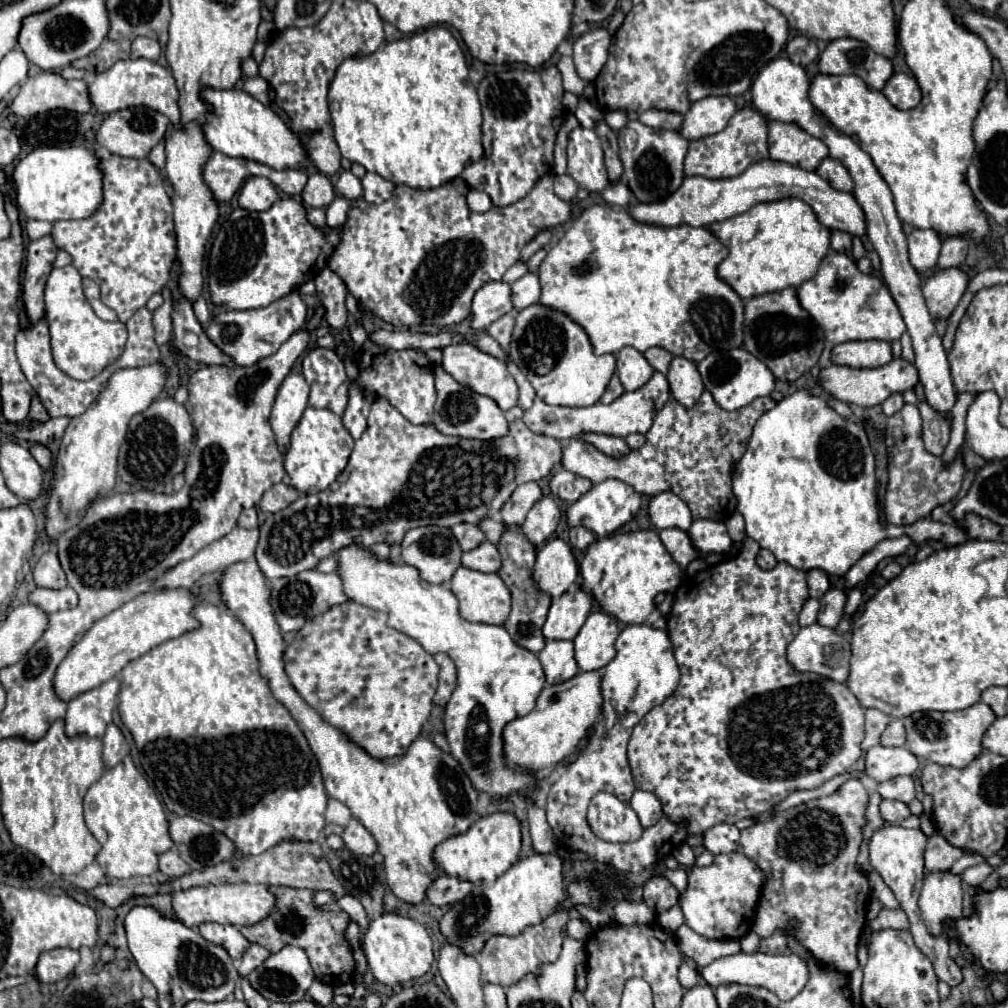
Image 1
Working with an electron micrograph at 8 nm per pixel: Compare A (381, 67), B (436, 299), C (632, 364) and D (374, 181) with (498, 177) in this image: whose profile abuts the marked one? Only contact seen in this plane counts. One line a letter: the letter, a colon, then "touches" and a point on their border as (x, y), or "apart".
A: touches (481, 132)
B: touches (525, 196)
C: apart
D: apart

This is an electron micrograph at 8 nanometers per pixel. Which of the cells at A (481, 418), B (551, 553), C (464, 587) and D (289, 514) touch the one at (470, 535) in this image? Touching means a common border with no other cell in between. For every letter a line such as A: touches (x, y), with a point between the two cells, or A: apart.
A: apart
B: apart
C: apart
D: touches (464, 522)

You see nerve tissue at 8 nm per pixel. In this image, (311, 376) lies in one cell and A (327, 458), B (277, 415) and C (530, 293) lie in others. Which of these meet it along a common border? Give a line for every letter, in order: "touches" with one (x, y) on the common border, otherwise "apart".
A: touches (325, 408)
B: touches (308, 386)
C: apart

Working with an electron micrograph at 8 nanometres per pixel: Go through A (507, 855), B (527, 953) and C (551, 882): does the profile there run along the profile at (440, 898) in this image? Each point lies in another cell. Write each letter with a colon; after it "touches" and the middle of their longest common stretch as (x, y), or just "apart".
A: touches (460, 877)
B: apart
C: touches (457, 900)

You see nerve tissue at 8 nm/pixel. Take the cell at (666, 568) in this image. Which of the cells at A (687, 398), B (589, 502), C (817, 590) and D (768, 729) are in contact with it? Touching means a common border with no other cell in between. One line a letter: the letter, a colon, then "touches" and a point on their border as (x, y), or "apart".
A: apart
B: touches (606, 535)
C: apart
D: touches (680, 583)

